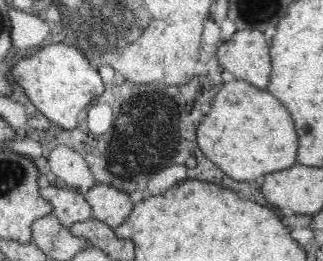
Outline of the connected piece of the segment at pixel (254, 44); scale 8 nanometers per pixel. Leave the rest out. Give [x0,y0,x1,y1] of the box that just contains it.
[217,30,270,91]

